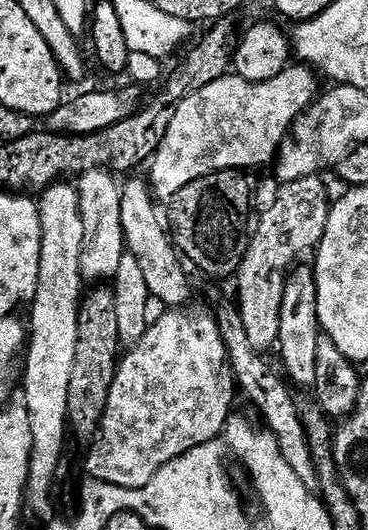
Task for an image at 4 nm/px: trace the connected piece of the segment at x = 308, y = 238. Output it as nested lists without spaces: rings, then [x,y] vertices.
[[[320,176],[283,183],[272,208],[263,214],[256,226],[250,251],[236,275],[240,301],[238,307],[252,348],[267,355],[279,345],[284,321],[284,301],[288,297],[290,268],[304,256],[315,254],[325,241],[332,197]]]

